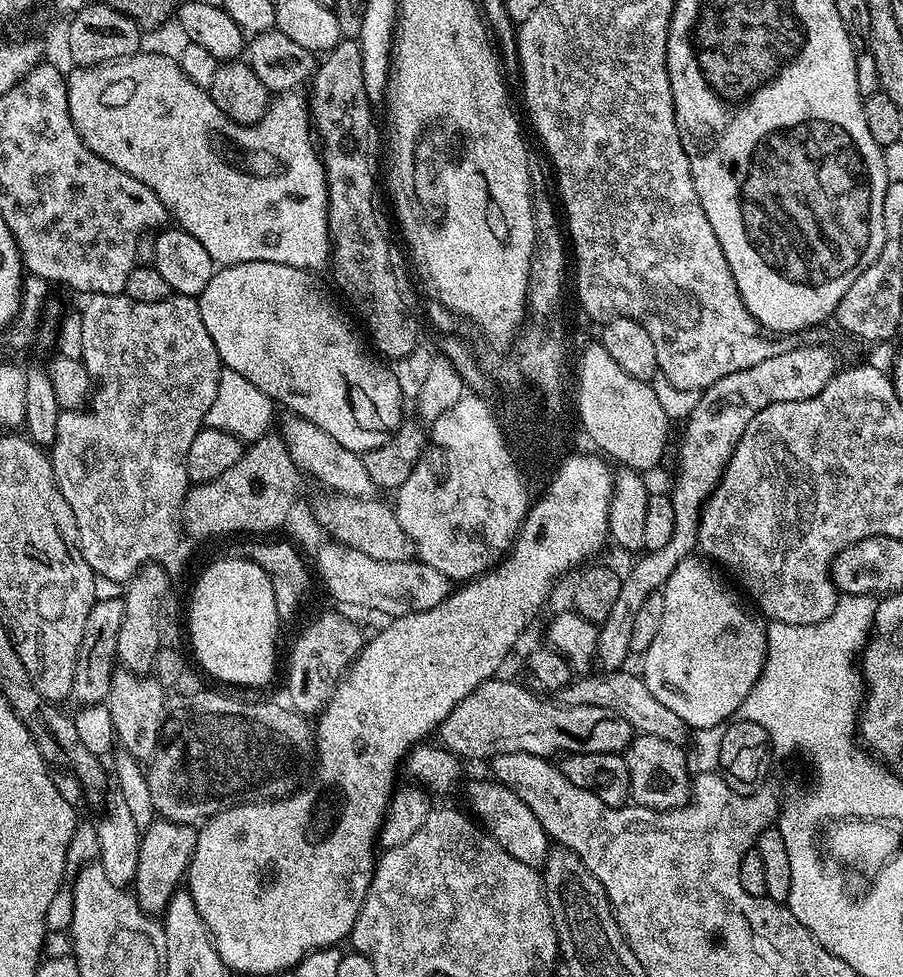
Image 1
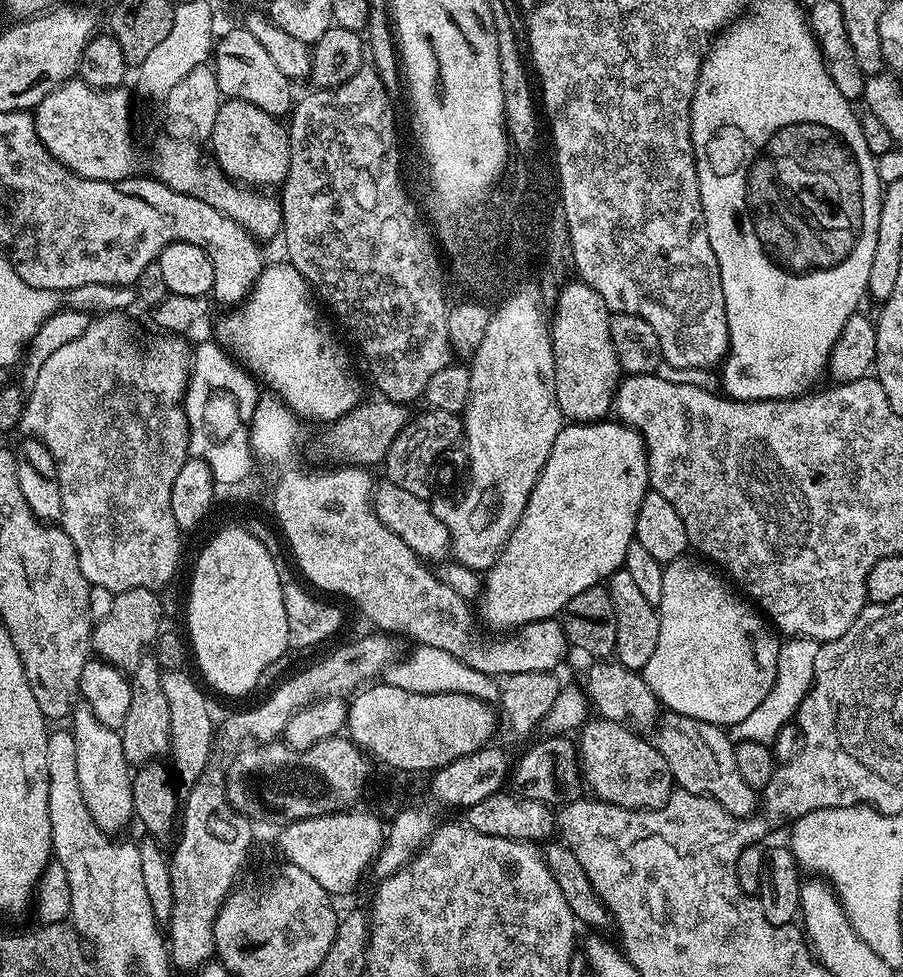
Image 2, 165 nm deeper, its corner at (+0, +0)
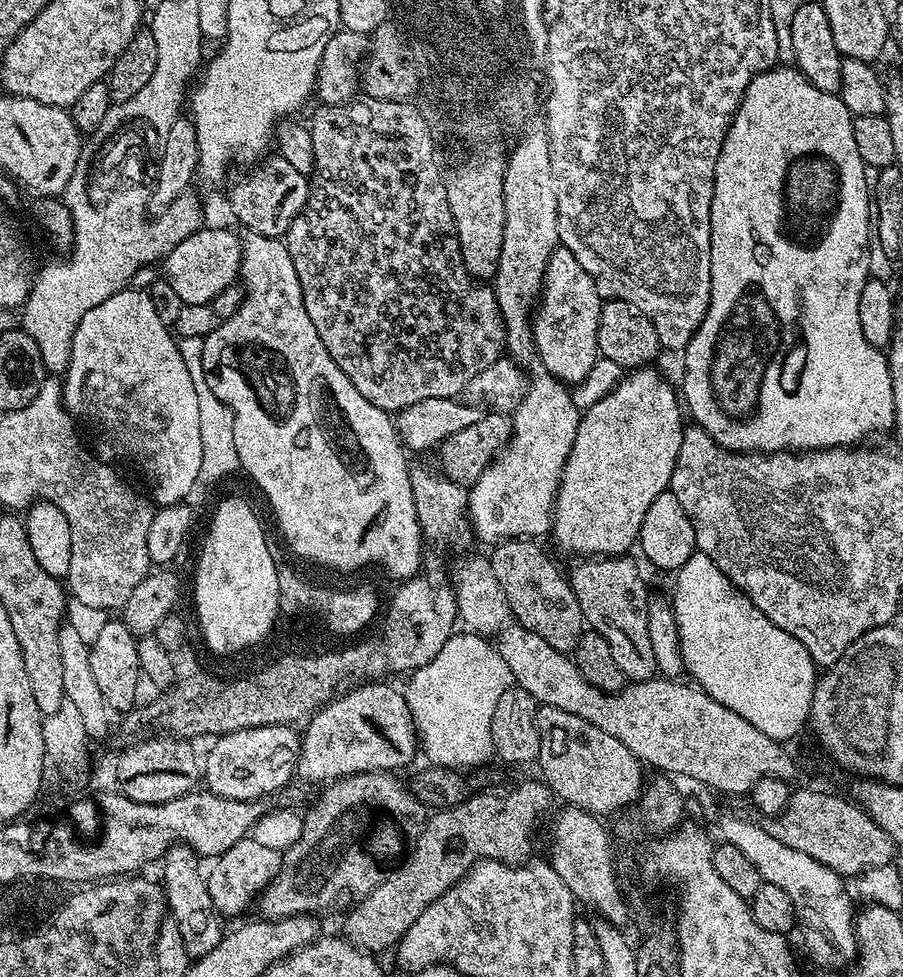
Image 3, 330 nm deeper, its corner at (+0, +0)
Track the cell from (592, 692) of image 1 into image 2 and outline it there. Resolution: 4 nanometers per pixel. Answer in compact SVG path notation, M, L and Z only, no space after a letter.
M668 712L659 717L654 731L656 733L650 736L652 744L662 754L662 758L666 758L673 785L679 791L710 798L735 816L750 816L757 811L757 789L742 779L738 761L734 759L736 744L721 725Z

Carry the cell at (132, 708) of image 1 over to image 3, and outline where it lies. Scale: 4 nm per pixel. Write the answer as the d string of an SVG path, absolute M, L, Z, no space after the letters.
M172 846L162 857L164 864L162 891L166 908L170 913L170 919L178 922L178 934L182 934L182 946L186 948L189 958L205 956L210 950L214 950L214 946L218 946L226 931L225 925L220 925L222 917L210 898L208 881L202 868L200 872L200 863L201 857L187 846Z

